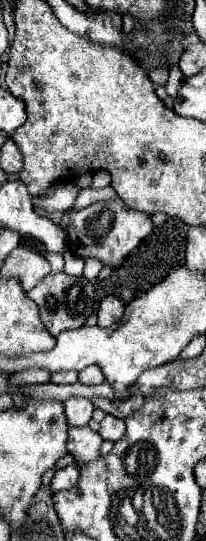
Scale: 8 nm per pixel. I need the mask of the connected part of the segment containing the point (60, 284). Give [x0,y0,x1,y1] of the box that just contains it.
[26,273,94,335]

